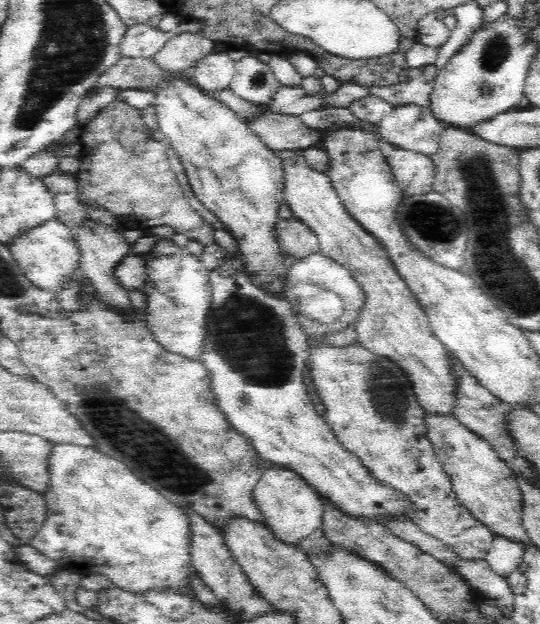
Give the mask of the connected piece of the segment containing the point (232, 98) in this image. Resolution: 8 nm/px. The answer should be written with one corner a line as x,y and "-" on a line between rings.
222,89
219,91
203,91
203,93
208,98
213,98
218,100
220,104
226,105
228,110
231,110
240,121
244,122
246,125
252,125
256,120
259,120
261,117
268,117
268,114
274,114
270,104
261,104
257,105
253,102
248,102
236,94
233,93
233,90

